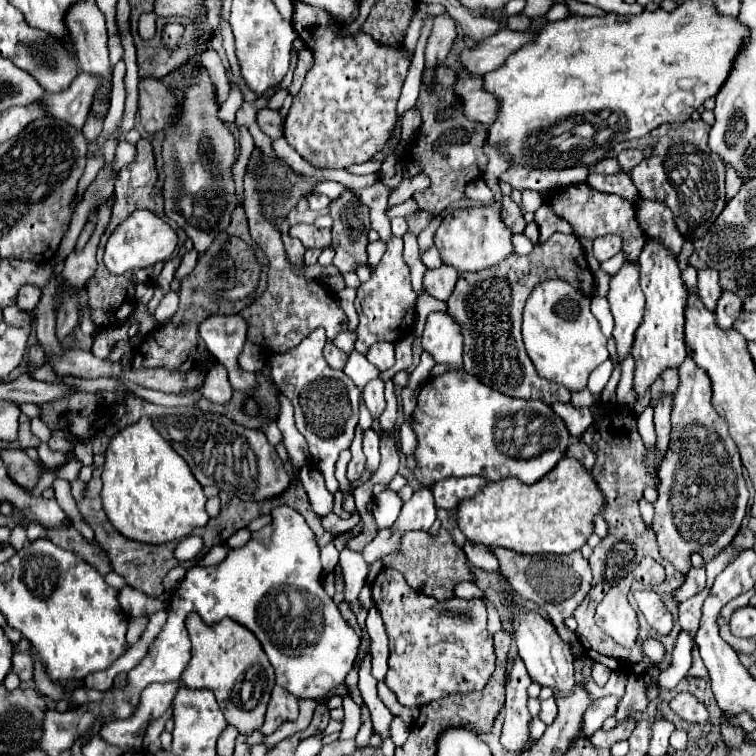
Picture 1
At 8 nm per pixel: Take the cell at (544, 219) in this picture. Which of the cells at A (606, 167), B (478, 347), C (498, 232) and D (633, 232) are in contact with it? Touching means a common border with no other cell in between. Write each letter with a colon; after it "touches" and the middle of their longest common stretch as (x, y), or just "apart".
A: apart
B: touches (555, 233)
C: apart
D: touches (561, 217)

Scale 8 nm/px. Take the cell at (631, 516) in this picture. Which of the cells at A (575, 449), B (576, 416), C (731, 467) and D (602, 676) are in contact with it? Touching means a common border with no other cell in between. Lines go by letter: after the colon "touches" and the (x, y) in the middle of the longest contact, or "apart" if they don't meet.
A: touches (593, 452)
B: touches (587, 429)
C: touches (657, 544)
D: touches (605, 664)

